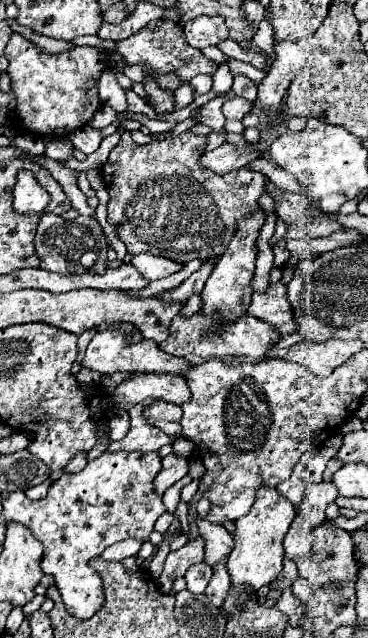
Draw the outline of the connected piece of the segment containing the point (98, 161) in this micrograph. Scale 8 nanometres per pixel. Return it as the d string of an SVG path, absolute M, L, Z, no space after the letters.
M119 127L116 133L109 135L102 140L100 147L92 154L87 156L85 161L79 161L75 158L71 158L63 162L64 166L74 171L88 171L90 169L101 168L108 160L108 155L118 141L120 140L120 131L124 128Z

